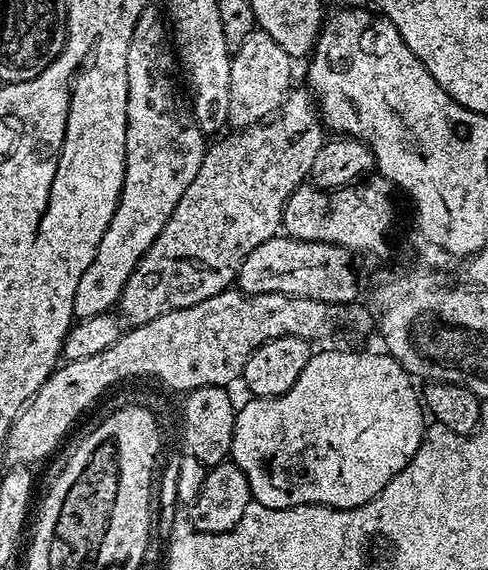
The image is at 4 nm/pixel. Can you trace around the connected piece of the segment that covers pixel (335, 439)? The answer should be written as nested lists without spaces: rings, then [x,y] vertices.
[[[385,351],[315,352],[287,393],[279,397],[254,397],[237,410],[229,456],[244,471],[251,498],[259,505],[277,510],[301,505],[355,509],[380,495],[386,484],[410,464],[422,445],[424,405],[413,384],[406,369]]]

